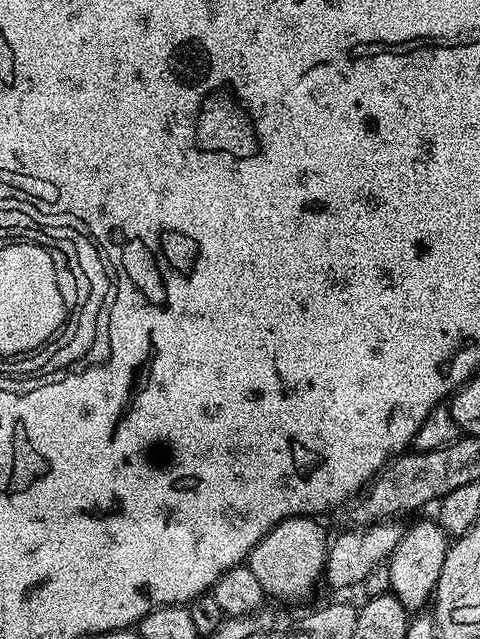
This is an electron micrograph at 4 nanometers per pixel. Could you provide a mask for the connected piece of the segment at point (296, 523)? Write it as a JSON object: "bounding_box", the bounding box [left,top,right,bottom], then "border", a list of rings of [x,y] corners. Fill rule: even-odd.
{"bounding_box":[245,516,329,600],"border":[[[294,516],[288,520],[282,520],[253,550],[248,554],[245,564],[253,570],[253,575],[257,577],[257,582],[261,582],[261,590],[268,597],[275,600],[303,600],[315,588],[318,580],[322,581],[327,567],[327,549],[329,547],[329,536],[323,533],[323,528],[319,525],[318,519],[309,516]]]}

